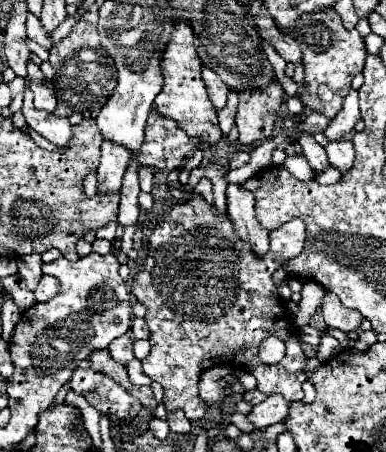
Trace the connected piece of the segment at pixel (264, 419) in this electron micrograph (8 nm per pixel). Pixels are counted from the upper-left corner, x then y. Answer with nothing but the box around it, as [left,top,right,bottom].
[248,394,288,430]

